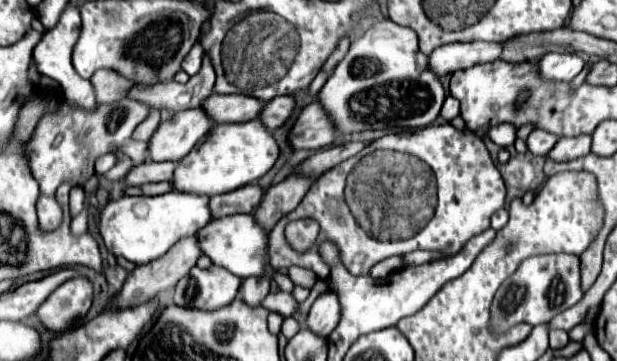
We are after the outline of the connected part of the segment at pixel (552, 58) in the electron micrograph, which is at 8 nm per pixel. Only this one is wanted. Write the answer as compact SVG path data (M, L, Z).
M546 53L546 57L536 63L540 77L546 81L572 81L584 65L584 59L576 53Z

